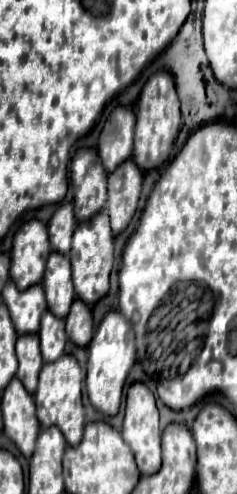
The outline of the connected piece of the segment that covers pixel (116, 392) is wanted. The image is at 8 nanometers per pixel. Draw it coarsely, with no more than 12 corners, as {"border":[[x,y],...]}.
{"border":[[110,312],[88,346],[86,392],[116,416],[136,362],[132,324]]}

